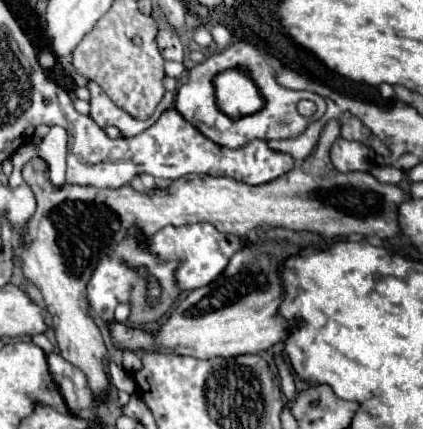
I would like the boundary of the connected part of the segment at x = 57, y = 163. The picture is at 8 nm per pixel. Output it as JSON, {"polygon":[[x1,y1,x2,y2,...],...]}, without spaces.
{"polygon":[[53,125,49,133,37,143,37,155,47,161,51,171,51,183,55,187,65,185,65,169,67,169,67,131,59,125]]}

